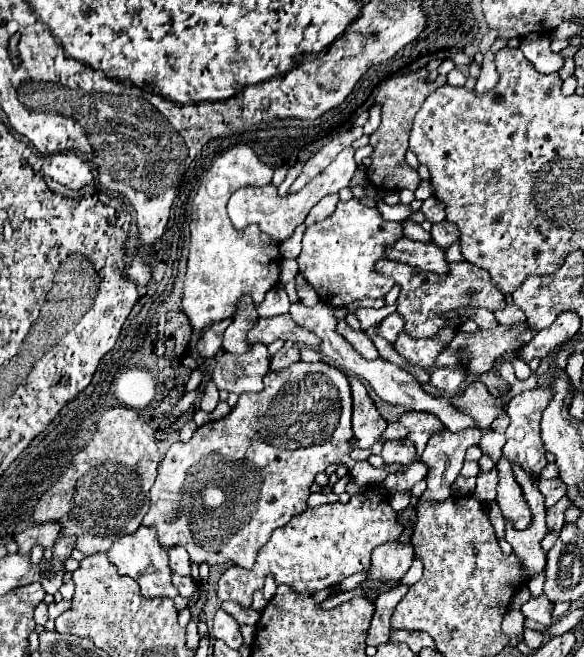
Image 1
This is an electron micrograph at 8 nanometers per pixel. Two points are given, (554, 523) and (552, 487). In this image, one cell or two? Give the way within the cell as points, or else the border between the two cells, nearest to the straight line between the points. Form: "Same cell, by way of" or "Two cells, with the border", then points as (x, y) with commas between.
Two cells, with the border (547, 508), (554, 507), (555, 503), (558, 503), (562, 498), (564, 498), (564, 496), (567, 496)

